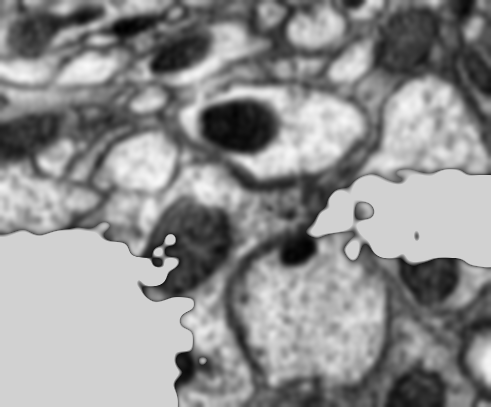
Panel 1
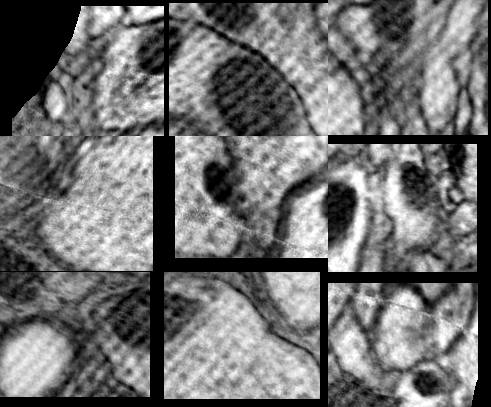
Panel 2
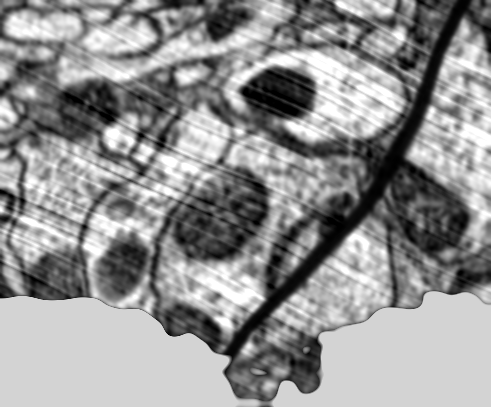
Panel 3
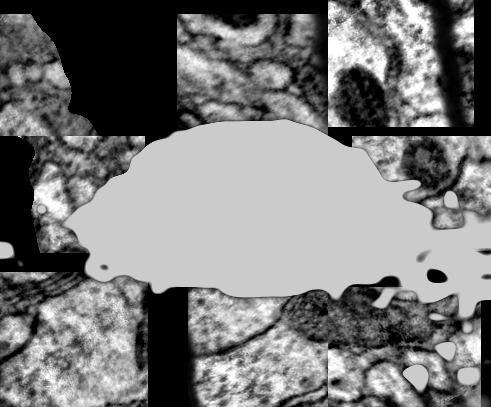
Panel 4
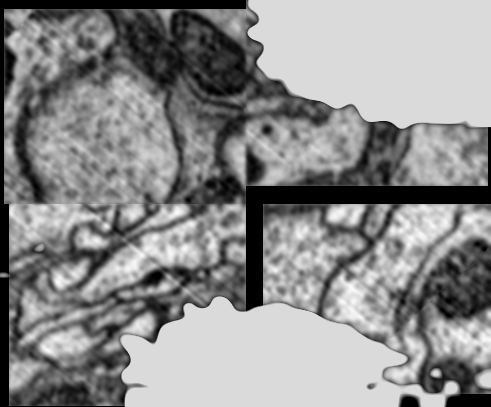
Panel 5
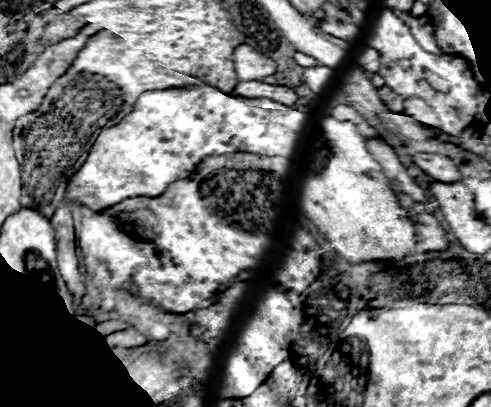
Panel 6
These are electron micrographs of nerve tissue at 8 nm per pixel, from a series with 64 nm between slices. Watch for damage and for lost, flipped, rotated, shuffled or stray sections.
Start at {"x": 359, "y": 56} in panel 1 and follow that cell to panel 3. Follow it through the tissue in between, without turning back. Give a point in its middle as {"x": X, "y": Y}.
{"x": 383, "y": 43}

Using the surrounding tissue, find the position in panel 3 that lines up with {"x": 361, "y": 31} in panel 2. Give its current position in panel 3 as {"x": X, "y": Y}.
{"x": 122, "y": 130}

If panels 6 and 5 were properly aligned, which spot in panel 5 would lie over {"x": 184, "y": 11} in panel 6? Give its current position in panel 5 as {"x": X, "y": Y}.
{"x": 276, "y": 251}

